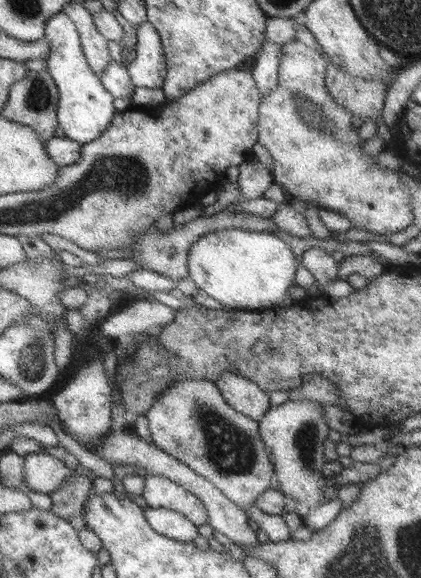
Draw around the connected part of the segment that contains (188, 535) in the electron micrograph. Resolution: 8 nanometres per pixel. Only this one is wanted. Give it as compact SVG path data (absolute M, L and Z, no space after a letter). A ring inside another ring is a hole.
M147 507L143 515L151 529L159 535L176 539L177 541L195 541L199 532L197 526L193 525L186 517L173 510Z

